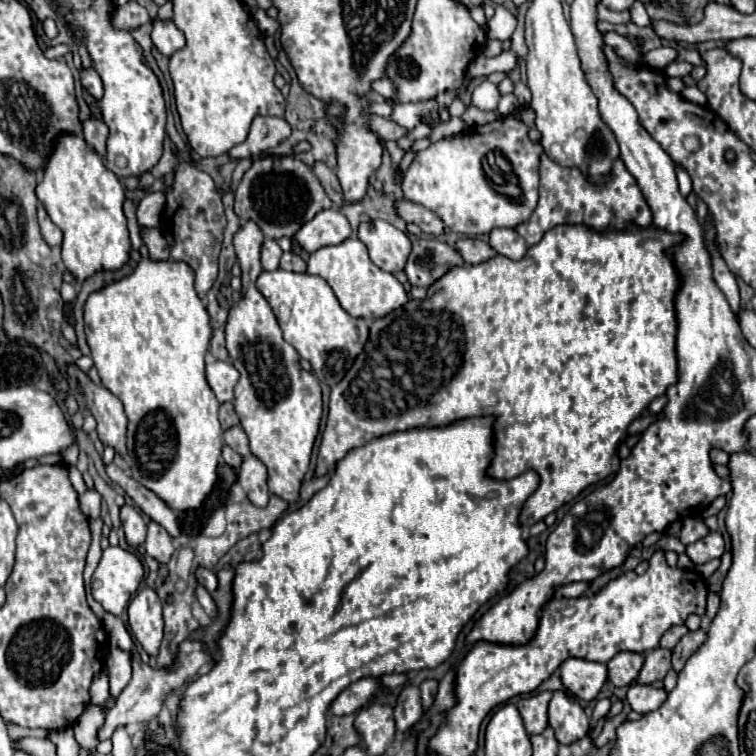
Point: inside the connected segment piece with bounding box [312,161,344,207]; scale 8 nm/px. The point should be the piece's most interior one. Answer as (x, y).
(326, 176)

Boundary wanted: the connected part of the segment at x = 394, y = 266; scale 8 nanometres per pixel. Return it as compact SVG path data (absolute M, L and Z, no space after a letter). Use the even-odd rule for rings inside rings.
M374 219L360 223L358 239L368 247L370 259L384 271L402 271L410 253L410 239L392 223Z

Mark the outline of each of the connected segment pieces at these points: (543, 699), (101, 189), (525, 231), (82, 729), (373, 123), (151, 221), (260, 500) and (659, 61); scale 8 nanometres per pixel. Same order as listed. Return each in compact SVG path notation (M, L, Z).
M542 691L532 697L522 697L516 703L516 707L524 719L524 727L526 727L528 735L542 733L546 729L546 725L548 725L546 711L548 711L550 697L552 697L552 691Z
M62 133L60 139L56 141L54 153L50 155L44 175L36 187L38 199L44 203L50 219L62 229L64 241L62 241L62 261L66 269L74 275L78 283L86 281L98 271L118 271L122 265L128 263L130 259L130 235L126 227L126 217L122 213L122 203L124 203L124 187L120 179L110 173L104 167L104 159L86 145L86 141L80 135L72 133Z
M546 153L540 157L540 199L526 223L516 225L516 231L524 237L528 245L536 245L542 235L562 223L584 223L596 231L604 229L624 229L628 223L640 227L652 225L652 211L646 203L636 179L628 173L622 159L616 159L612 165L612 177L606 183L592 183L578 167L560 167Z
M88 705L82 717L74 723L74 733L80 745L94 753L98 745L98 729L102 727L102 721L106 719L106 707L104 705Z
M380 115L368 117L368 123L370 123L370 129L372 129L382 141L396 141L398 137L406 135L406 129L398 127L398 125L392 123L392 121L386 121L386 119L380 117Z
M166 191L160 193L150 193L146 195L140 205L138 205L138 223L142 227L160 227L162 223L162 213L164 213L164 205L166 205Z
M254 455L246 457L238 471L238 483L244 487L248 499L258 507L266 507L270 499L266 481L268 481L268 473L266 473L264 463L256 459Z
M660 47L660 49L652 49L652 51L644 53L642 59L650 67L666 67L668 63L672 63L676 59L676 51L670 51L670 47Z

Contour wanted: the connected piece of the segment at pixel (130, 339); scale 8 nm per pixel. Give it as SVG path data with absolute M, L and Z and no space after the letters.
M145 245L140 247L142 259L138 263L138 267L132 271L132 275L104 287L100 293L92 293L84 305L84 321L86 321L86 339L88 339L88 347L90 347L90 357L94 361L94 367L98 369L98 375L102 379L102 385L112 391L116 397L120 397L122 405L124 405L124 413L128 417L128 453L126 453L126 473L136 479L140 485L144 485L146 489L150 489L152 493L156 493L170 509L176 511L192 511L192 509L200 509L204 499L212 493L214 483L218 479L216 467L218 467L218 459L222 453L222 427L218 421L218 407L220 403L214 397L214 391L210 389L206 375L204 375L204 357L210 345L210 337L212 337L212 327L210 327L210 317L208 311L204 309L200 297L194 291L194 271L186 265L186 263L178 263L178 261L150 261L148 250Z

